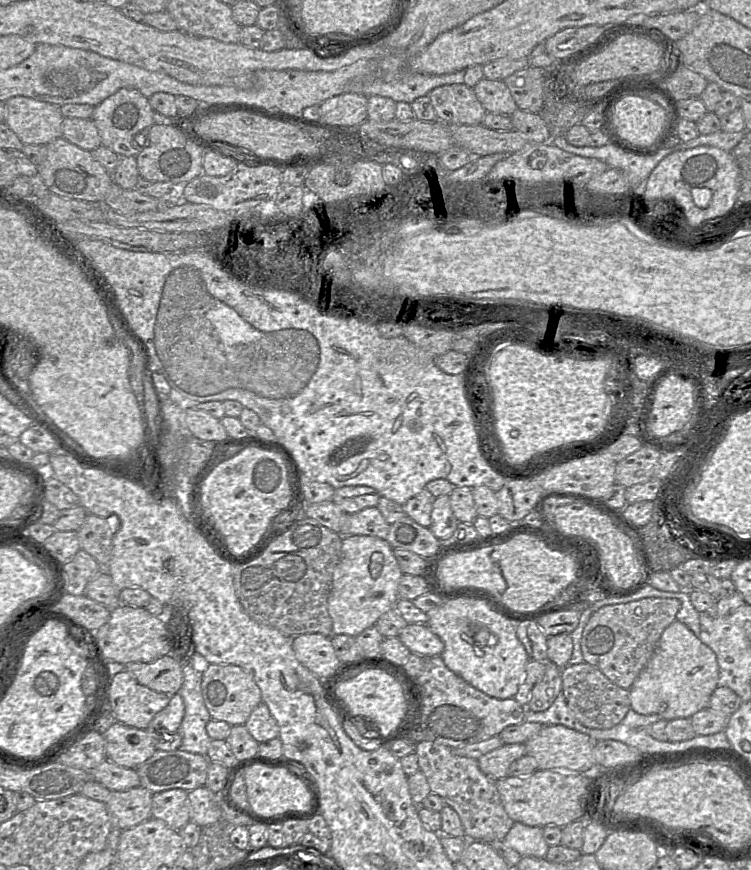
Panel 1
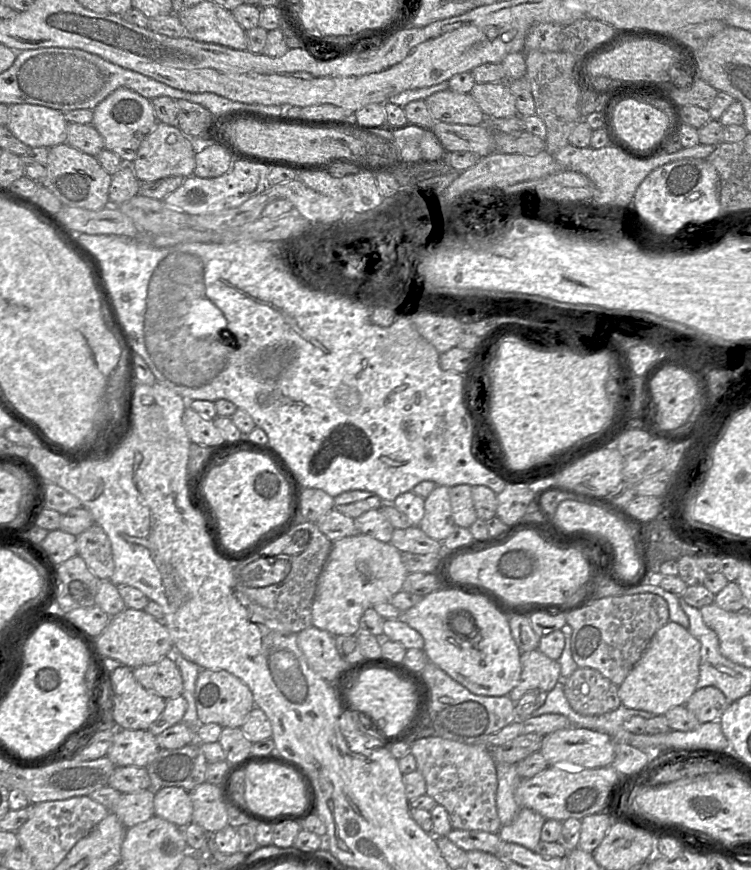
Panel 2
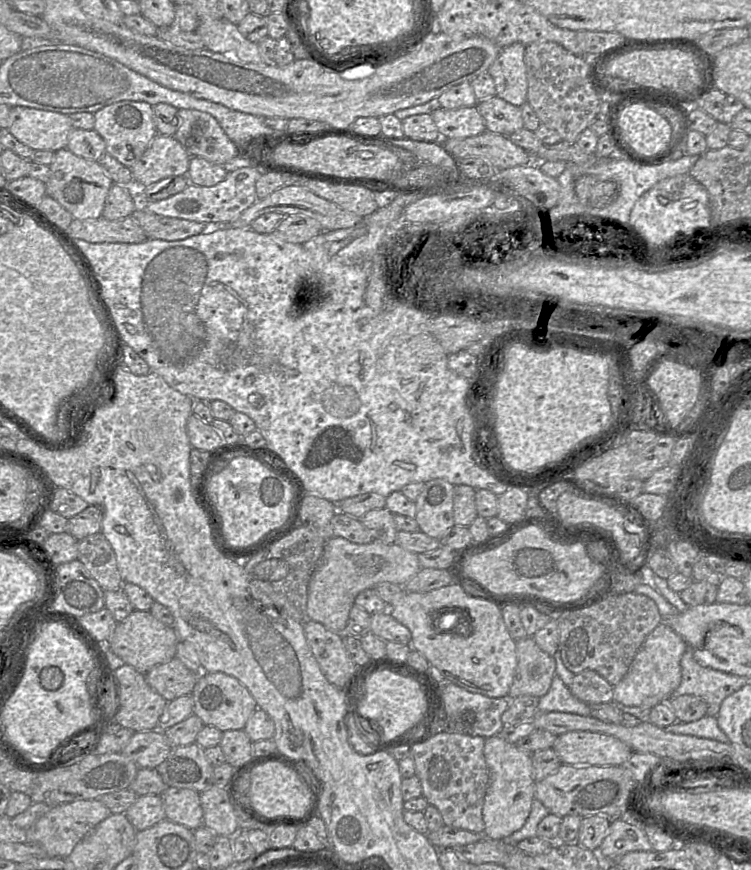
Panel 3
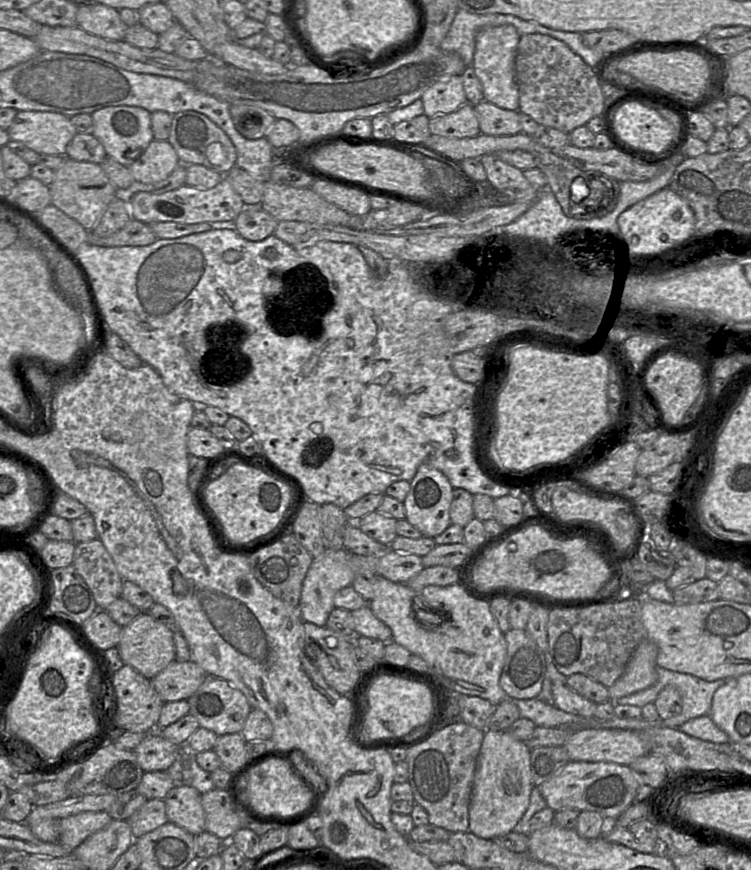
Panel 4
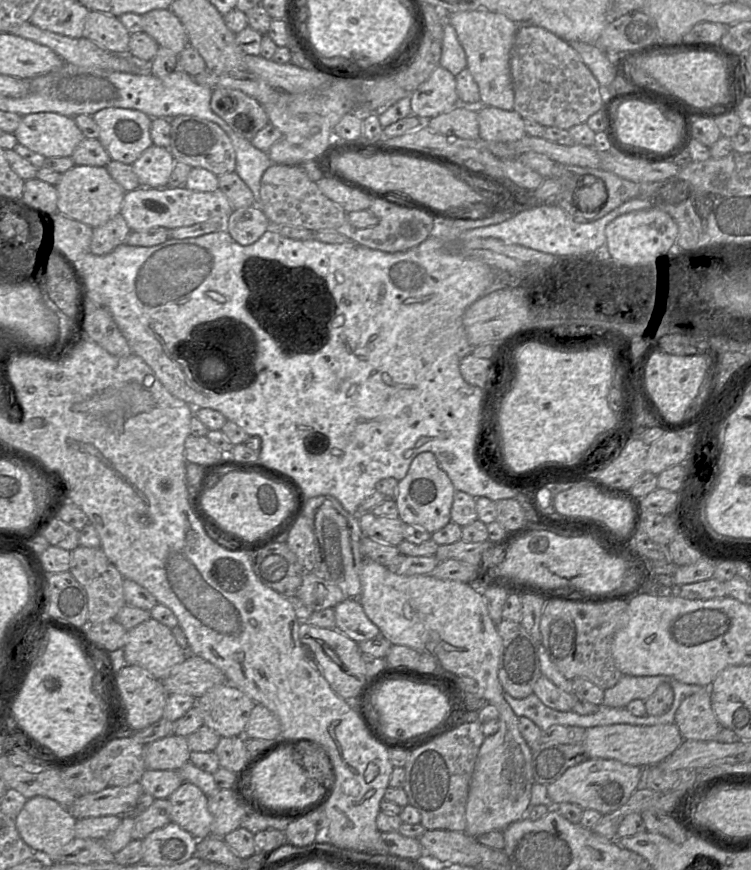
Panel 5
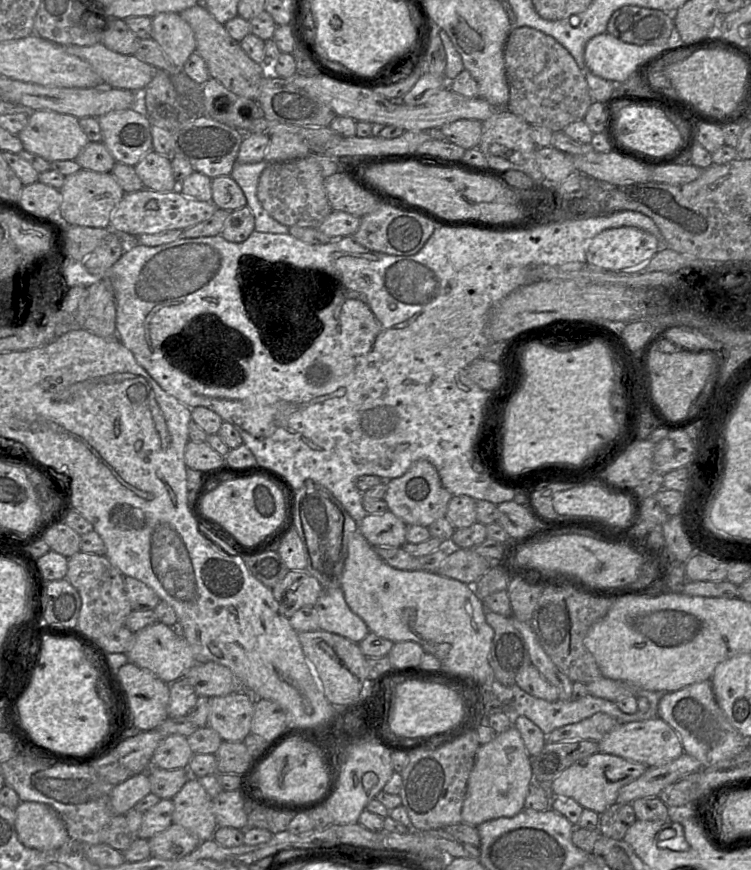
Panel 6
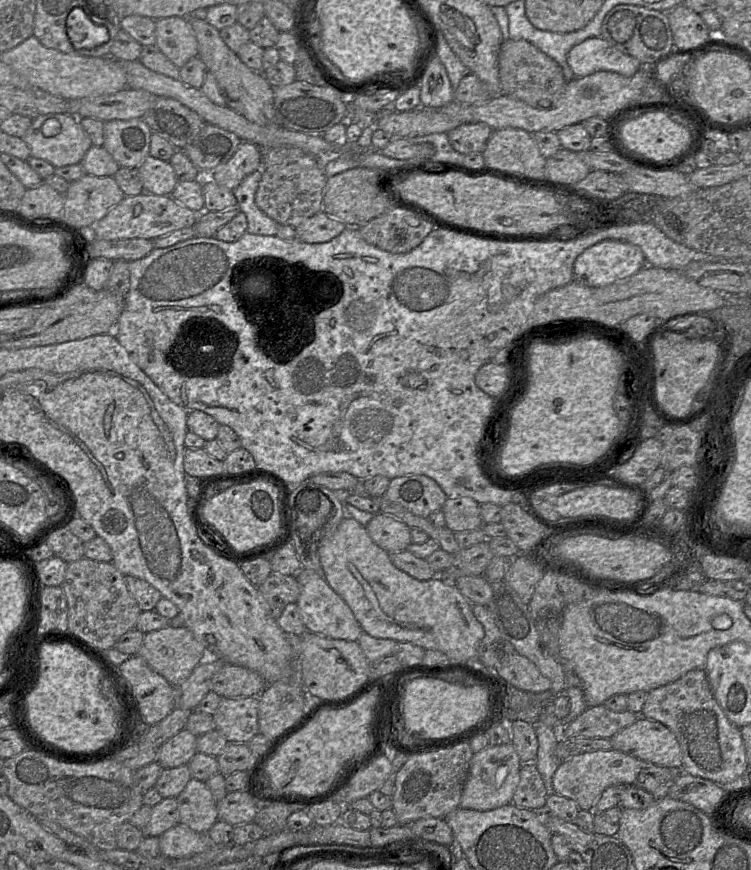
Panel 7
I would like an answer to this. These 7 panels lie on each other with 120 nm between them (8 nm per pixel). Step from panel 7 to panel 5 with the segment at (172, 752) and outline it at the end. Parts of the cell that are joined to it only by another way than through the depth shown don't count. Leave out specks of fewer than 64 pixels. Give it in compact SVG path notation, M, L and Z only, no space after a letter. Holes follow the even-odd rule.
M171 734L148 744L145 764L152 770L177 770L190 761L187 737Z

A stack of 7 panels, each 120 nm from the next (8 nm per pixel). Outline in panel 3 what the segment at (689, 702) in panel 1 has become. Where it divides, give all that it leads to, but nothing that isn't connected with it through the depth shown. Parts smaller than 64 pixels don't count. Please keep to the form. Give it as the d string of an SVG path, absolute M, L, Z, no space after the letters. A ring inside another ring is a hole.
M662 621L643 642L624 678L613 686L613 701L640 708L652 708L660 702L669 703L681 683L681 658L686 646L684 639Z

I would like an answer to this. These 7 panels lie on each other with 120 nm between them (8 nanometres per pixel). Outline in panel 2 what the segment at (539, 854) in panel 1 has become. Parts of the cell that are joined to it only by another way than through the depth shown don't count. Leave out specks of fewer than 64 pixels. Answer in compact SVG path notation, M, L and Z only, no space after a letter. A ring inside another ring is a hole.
M520 808L517 816L509 825L503 825L498 832L504 842L519 844L531 851L541 841L541 830L546 819L529 808Z

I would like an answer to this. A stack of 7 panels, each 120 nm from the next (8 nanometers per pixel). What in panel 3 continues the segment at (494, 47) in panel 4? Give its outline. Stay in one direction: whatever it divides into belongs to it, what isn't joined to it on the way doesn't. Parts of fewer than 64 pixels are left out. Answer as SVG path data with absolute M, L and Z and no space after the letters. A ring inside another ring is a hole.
M517 42L509 45L501 49L488 69L495 83L496 95L518 107L527 102L524 54L524 44Z

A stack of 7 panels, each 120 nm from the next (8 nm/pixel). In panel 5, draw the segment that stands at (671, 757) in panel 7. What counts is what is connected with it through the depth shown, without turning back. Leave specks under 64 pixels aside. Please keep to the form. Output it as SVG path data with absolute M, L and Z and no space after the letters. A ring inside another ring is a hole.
M675 723L656 725L614 724L586 728L581 744L587 758L617 760L623 764L646 768L668 757L683 742Z

